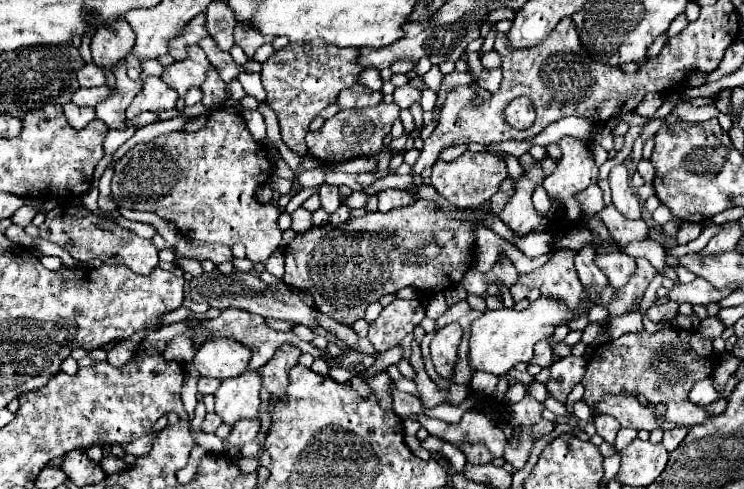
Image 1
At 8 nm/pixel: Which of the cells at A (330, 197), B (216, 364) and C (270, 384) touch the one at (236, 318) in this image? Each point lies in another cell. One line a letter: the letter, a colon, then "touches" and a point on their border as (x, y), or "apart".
A: apart
B: touches (242, 344)
C: touches (278, 348)

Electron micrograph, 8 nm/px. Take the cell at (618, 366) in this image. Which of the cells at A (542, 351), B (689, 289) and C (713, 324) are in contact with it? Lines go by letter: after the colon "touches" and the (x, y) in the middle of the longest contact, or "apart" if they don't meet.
A: apart
B: apart
C: touches (703, 337)

